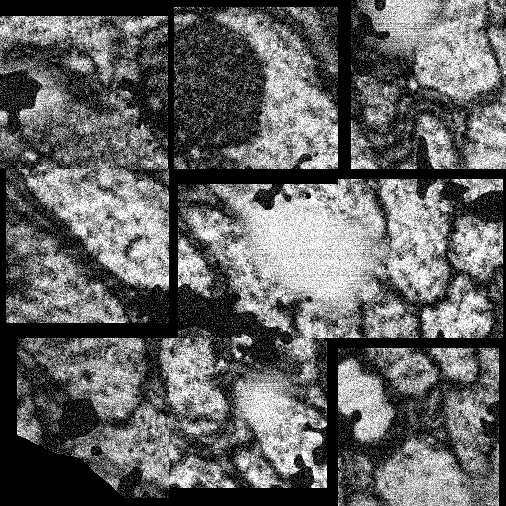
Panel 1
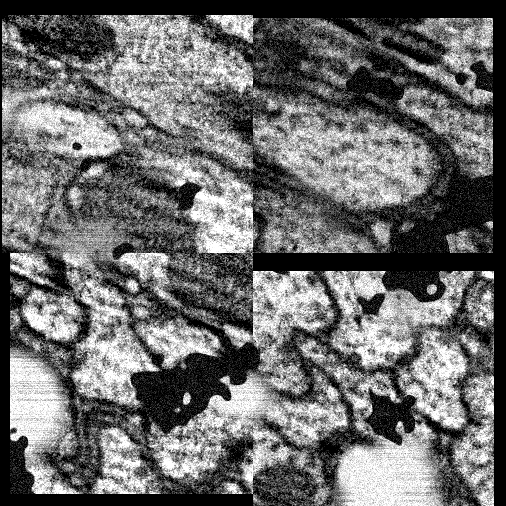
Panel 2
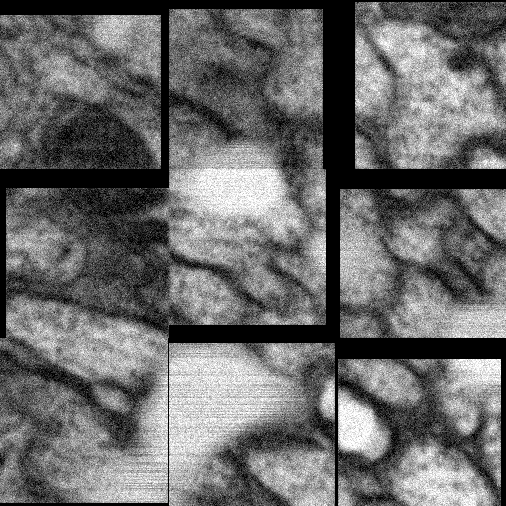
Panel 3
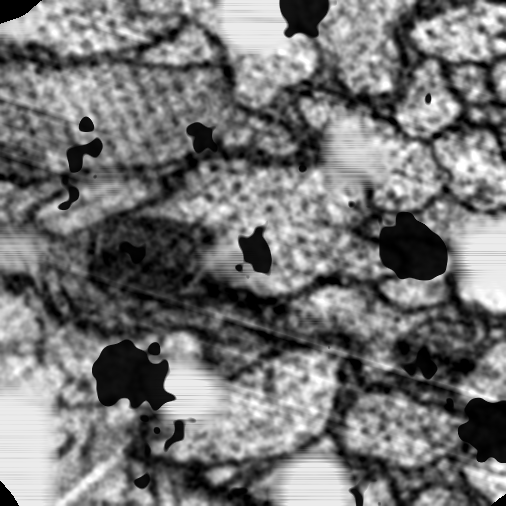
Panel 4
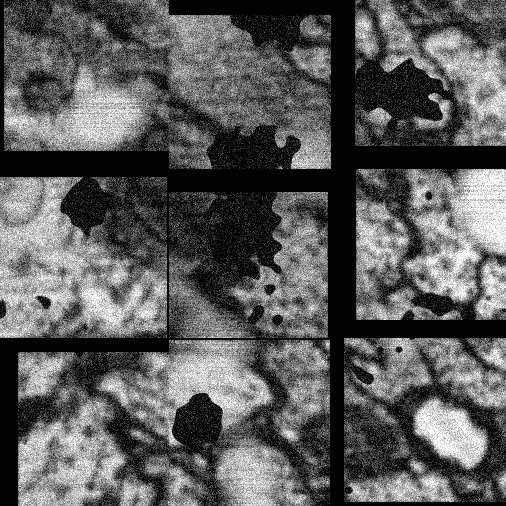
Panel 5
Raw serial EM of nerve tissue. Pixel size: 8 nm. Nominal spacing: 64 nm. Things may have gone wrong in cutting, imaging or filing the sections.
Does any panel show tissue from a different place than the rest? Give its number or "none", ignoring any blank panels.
none

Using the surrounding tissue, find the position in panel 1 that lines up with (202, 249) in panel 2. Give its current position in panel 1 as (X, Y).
(273, 136)

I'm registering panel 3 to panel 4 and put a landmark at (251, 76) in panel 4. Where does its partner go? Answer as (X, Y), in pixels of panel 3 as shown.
(304, 92)

